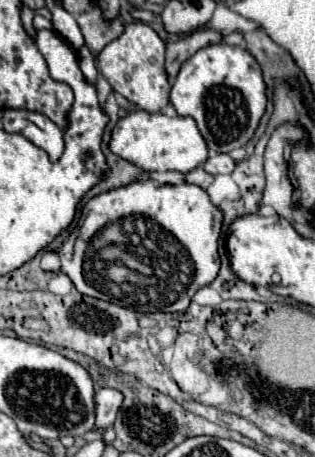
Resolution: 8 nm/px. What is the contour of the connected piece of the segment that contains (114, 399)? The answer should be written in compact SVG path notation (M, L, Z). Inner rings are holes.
M101 388L95 394L95 428L109 428L115 422L121 402L121 392L113 388Z

